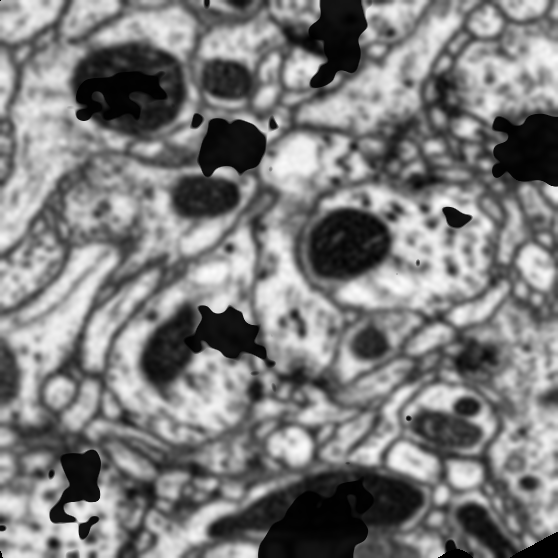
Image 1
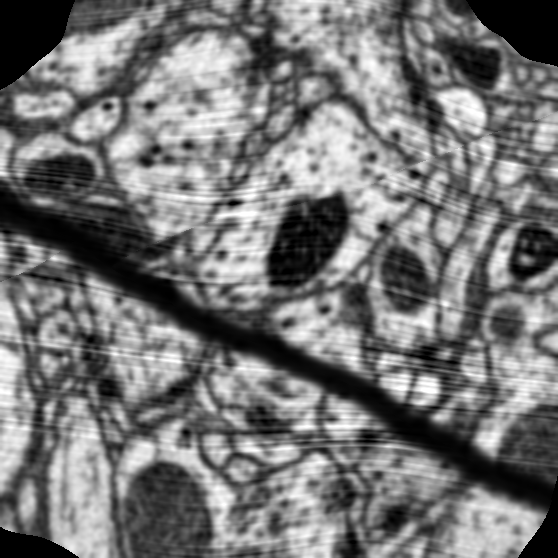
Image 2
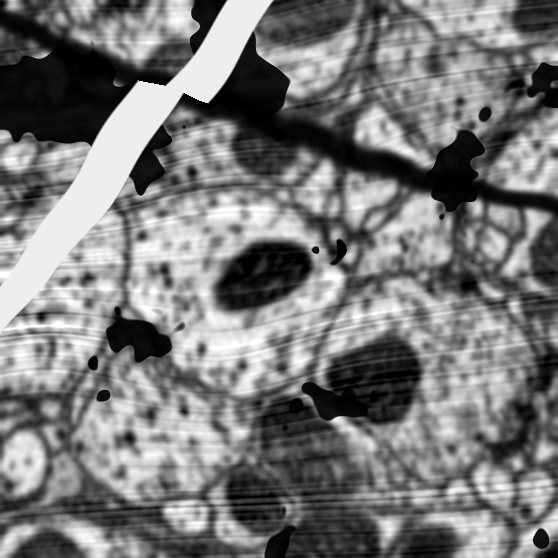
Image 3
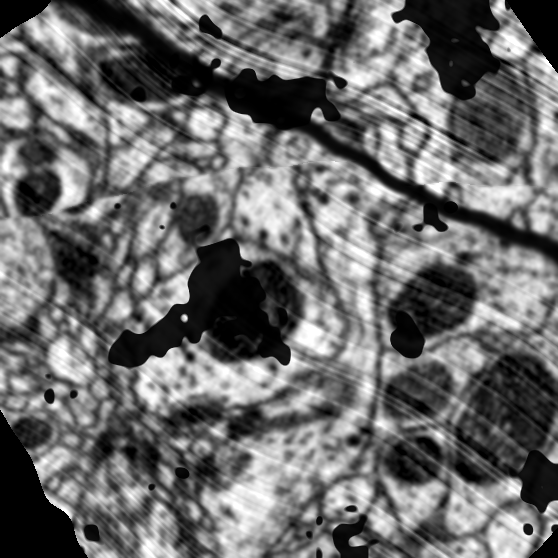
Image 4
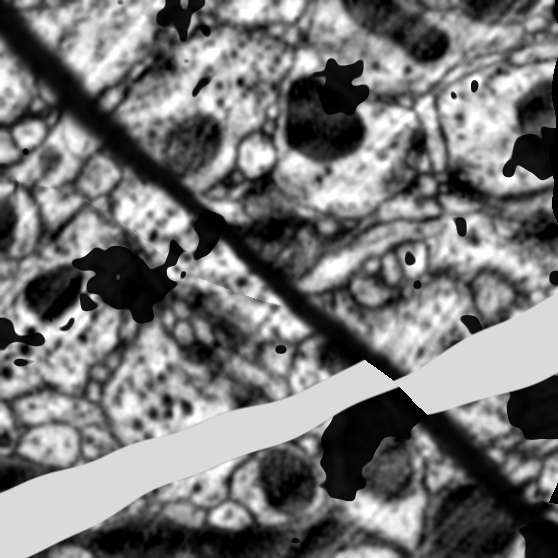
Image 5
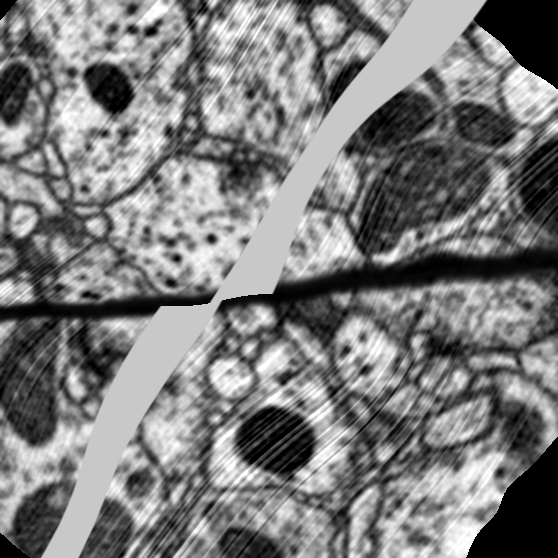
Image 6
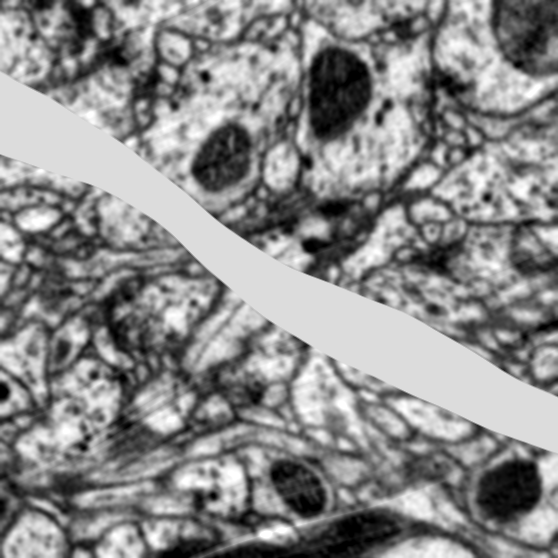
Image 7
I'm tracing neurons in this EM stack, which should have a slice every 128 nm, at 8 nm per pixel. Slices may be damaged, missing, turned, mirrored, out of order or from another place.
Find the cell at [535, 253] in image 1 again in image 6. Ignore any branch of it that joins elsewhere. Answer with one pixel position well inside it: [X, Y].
[23, 220]

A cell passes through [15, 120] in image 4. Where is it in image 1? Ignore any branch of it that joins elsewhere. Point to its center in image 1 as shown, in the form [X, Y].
[468, 473]

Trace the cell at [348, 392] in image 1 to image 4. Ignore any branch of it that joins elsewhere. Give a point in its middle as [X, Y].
[149, 232]

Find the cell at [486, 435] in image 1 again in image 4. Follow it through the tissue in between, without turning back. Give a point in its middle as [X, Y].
[39, 182]

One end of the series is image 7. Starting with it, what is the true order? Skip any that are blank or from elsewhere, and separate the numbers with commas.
7, 5, 6, 3, 2, 4, 1

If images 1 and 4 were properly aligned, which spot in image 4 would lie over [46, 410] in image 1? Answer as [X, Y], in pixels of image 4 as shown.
[434, 104]

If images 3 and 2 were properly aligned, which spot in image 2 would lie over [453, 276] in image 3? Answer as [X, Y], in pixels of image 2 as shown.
[200, 375]

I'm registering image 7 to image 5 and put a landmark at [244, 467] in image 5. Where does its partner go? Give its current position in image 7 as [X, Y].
[253, 480]

